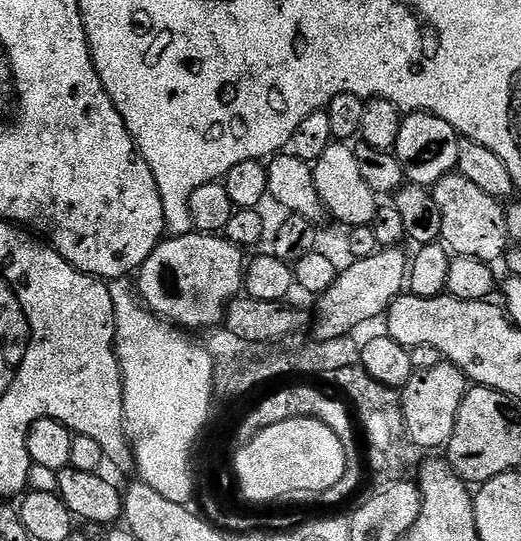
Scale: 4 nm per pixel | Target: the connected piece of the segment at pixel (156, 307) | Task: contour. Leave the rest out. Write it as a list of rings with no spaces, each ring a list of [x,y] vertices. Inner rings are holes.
[[[177,234],[164,237],[137,271],[137,293],[147,309],[188,331],[207,330],[224,321],[227,306],[245,286],[244,251],[219,234]]]

